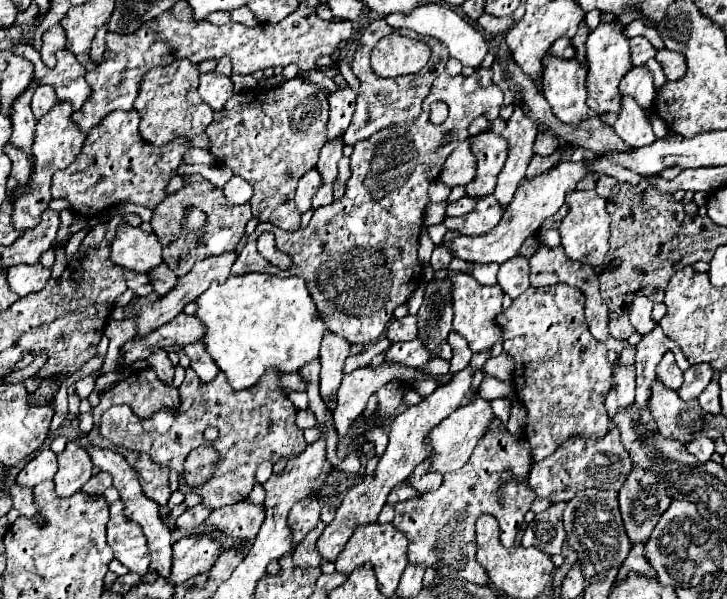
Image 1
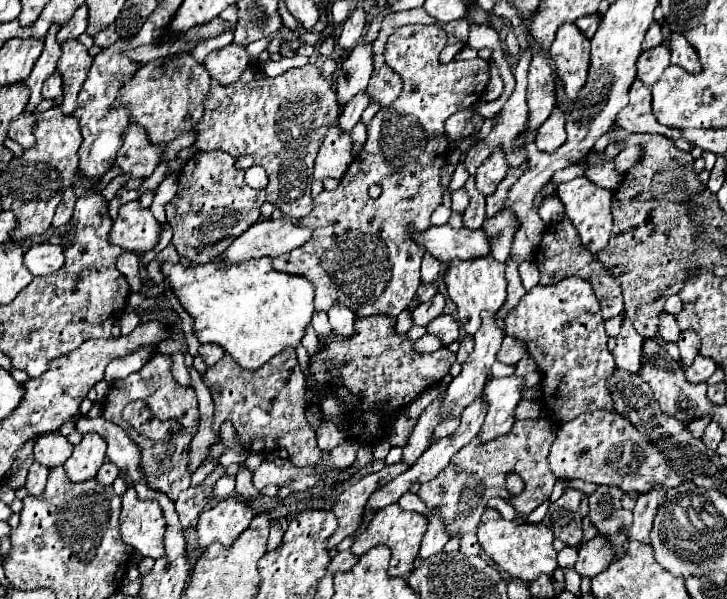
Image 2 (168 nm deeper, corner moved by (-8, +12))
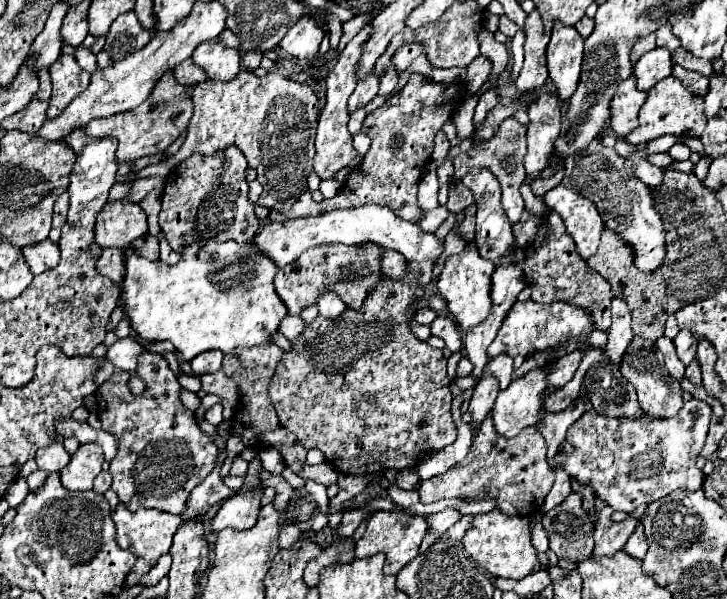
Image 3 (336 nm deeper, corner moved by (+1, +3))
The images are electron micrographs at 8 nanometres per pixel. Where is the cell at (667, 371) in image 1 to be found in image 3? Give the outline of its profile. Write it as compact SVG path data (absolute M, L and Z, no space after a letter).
M680 331L680 333L676 335L676 339L674 339L674 345L676 345L678 359L680 359L684 365L688 365L688 363L696 357L696 345L698 345L698 341L696 341L696 337L694 337L692 333Z

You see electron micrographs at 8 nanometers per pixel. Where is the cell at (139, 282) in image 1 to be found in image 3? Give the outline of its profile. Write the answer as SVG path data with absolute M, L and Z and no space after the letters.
M104 249L98 263L96 263L96 271L104 277L108 277L110 281L118 283L120 277L124 277L124 251L120 249Z

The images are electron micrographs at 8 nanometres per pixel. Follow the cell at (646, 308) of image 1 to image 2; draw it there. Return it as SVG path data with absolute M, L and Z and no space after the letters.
M661 312L659 316L659 332L657 332L661 338L669 340L669 342L675 342L677 336L681 334L679 328L677 328L677 322L675 322L675 316L669 314L669 312Z

